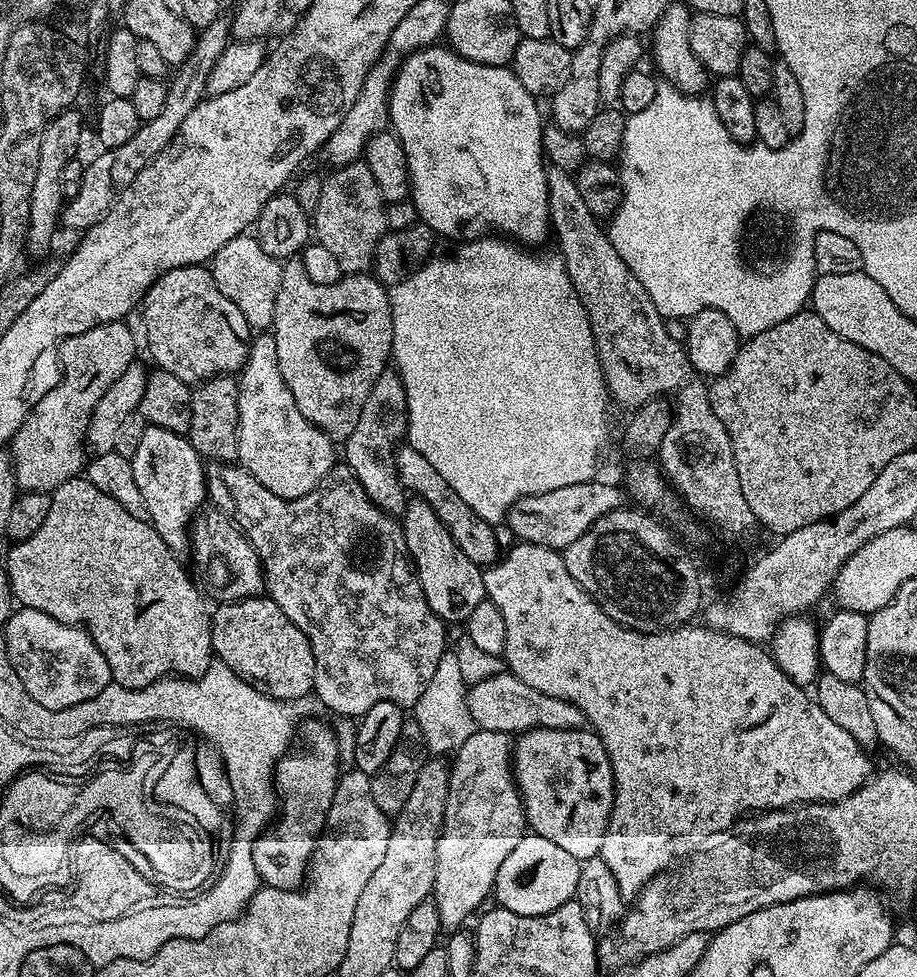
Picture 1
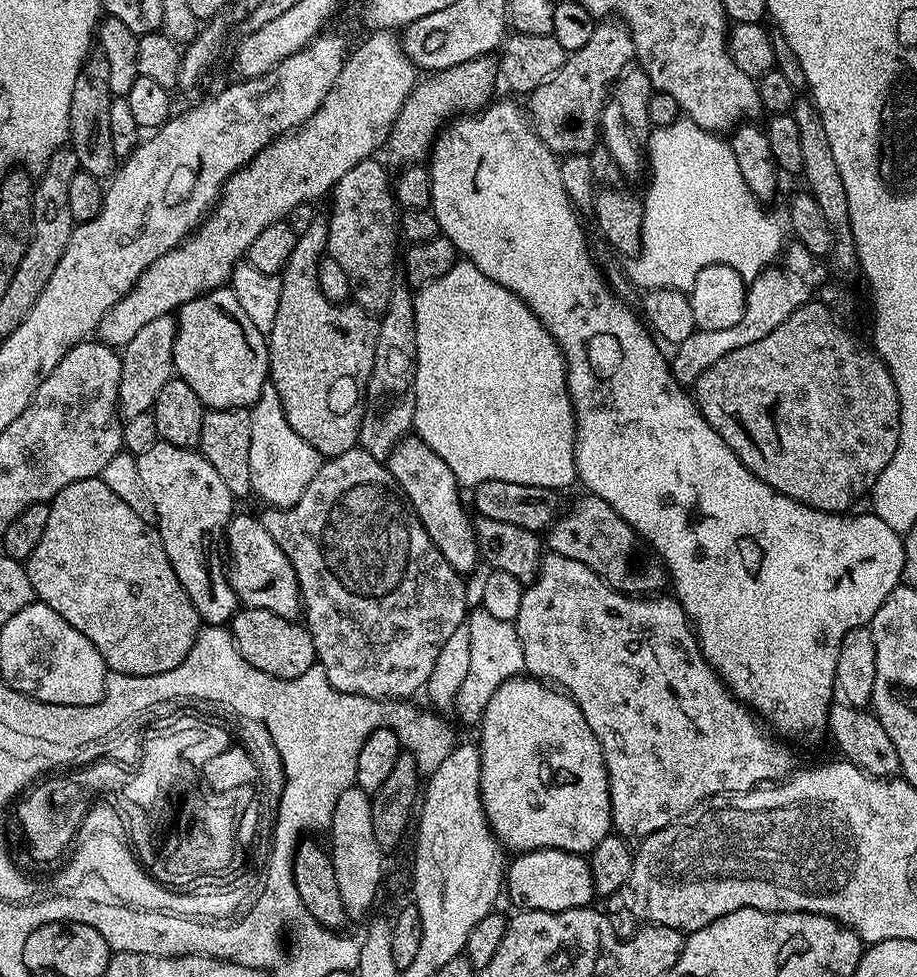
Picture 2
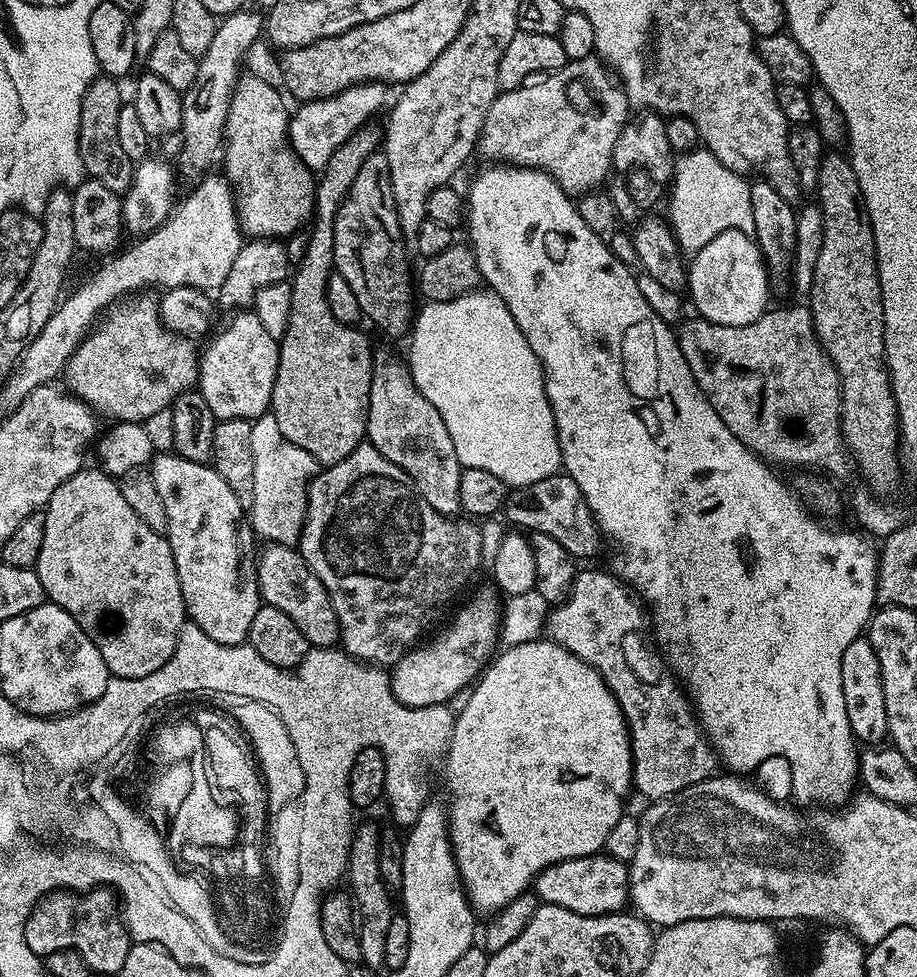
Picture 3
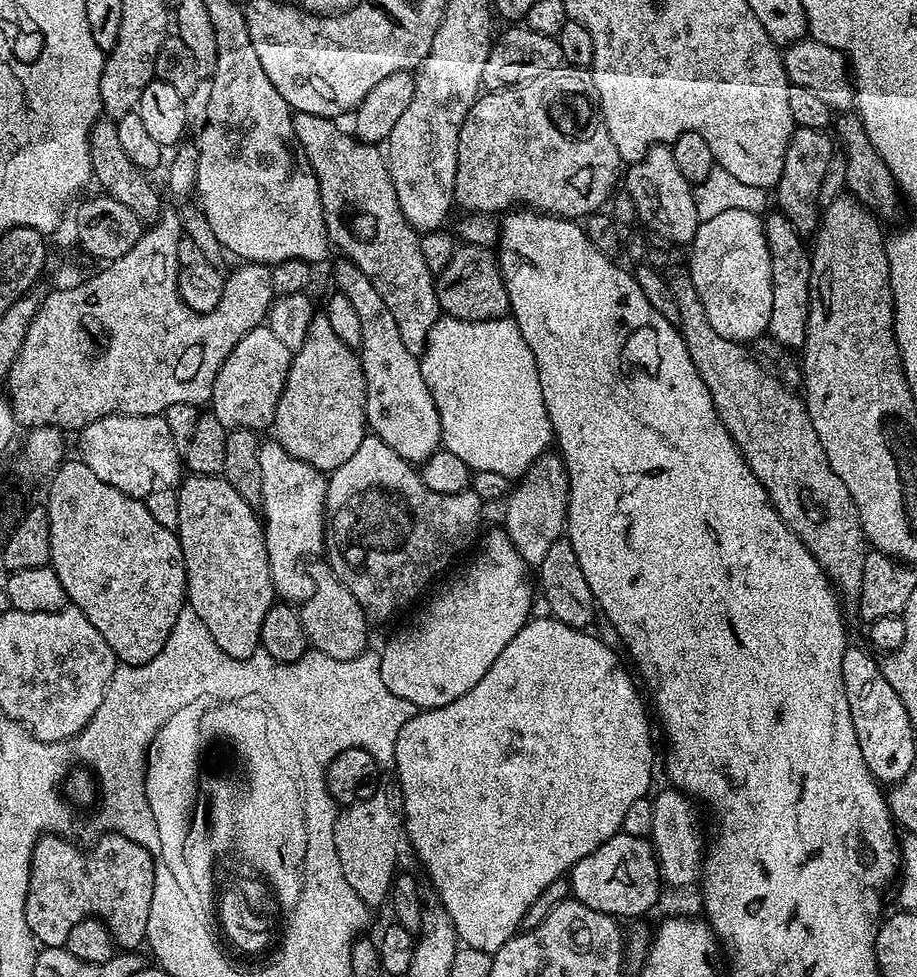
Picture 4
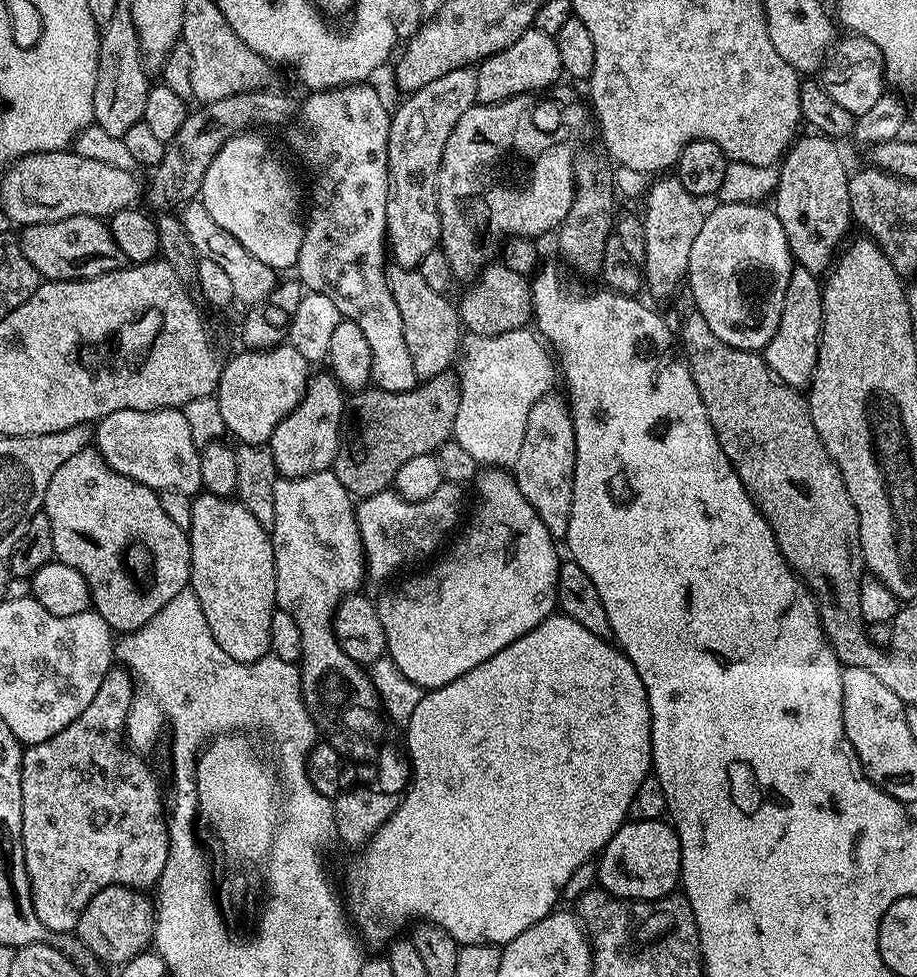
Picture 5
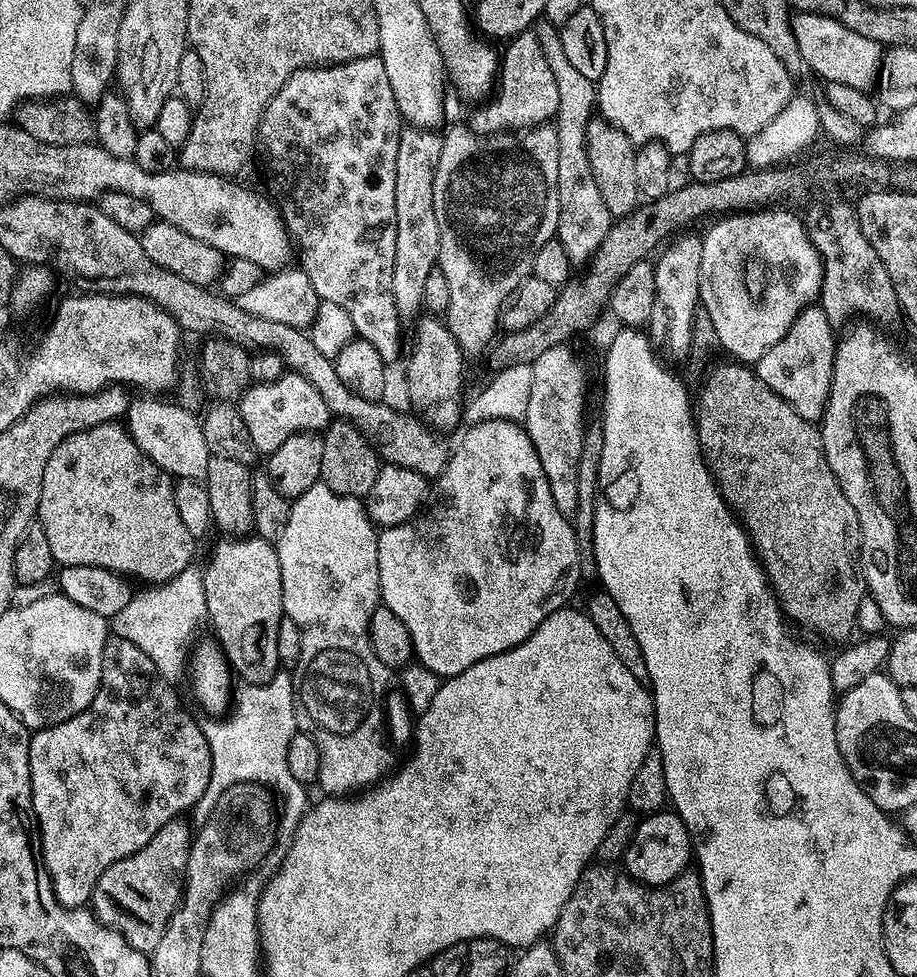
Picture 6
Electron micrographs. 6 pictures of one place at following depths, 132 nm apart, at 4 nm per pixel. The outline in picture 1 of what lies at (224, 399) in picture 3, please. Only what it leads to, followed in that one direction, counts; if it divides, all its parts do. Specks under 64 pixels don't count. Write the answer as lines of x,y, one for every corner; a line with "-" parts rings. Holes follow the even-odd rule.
187,264
181,268
170,270
159,276
144,295
144,336
148,339
148,352
152,355
153,365
167,372
174,373
182,382
195,386
205,380
213,380
216,376
239,373
248,358
248,350
252,347
254,329
242,318
242,310
218,290
212,277
211,267
204,264

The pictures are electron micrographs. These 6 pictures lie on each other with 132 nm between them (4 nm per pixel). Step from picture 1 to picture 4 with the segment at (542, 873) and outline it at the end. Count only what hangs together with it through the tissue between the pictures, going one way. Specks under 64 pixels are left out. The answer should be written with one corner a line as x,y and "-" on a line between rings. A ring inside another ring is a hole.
624,831
617,832
602,842
598,850
577,862
572,867
570,881
571,899
613,918
640,916
650,911
659,902
662,889
660,864
656,861
651,839
632,837

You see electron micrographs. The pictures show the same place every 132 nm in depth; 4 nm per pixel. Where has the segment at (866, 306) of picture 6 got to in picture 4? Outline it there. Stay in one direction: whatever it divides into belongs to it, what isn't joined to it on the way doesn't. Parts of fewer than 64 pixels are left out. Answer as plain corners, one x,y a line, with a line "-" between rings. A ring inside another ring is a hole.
796,128
790,138
790,146
786,146
786,162
782,166
782,178
776,183
774,189
774,200
778,203
778,211
786,217
798,229
801,234
815,233
822,220
822,209
816,204
819,194
819,184
822,182
823,174
826,173
827,163
834,153
832,147
833,137
827,131
819,132
809,128

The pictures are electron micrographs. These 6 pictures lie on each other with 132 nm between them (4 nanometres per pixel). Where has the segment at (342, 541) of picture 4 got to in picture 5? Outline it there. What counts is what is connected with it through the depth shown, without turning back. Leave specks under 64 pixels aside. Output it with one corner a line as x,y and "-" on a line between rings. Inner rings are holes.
445,482
430,494
430,498
422,498
422,502
410,502
395,490
385,490
361,499
355,509
367,579
388,580
399,568
430,555
448,535
451,537
461,523
460,492
461,485

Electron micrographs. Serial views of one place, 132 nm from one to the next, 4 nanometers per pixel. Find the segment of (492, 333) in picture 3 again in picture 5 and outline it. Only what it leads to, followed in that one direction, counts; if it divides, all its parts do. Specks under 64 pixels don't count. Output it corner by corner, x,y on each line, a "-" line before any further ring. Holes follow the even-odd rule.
531,327
497,336
469,335
458,353
460,401
454,418
454,443
473,456
477,465
515,465
530,410
534,410
534,402
553,391
552,379
557,376
549,349

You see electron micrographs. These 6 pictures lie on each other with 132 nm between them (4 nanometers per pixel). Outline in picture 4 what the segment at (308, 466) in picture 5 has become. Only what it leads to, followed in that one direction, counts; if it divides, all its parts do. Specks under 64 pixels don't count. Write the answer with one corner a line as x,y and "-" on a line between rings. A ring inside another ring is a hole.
322,314
313,315
306,342
292,354
278,410
272,419
274,438
294,458
330,474
362,446
366,435
366,378
357,349
346,346

